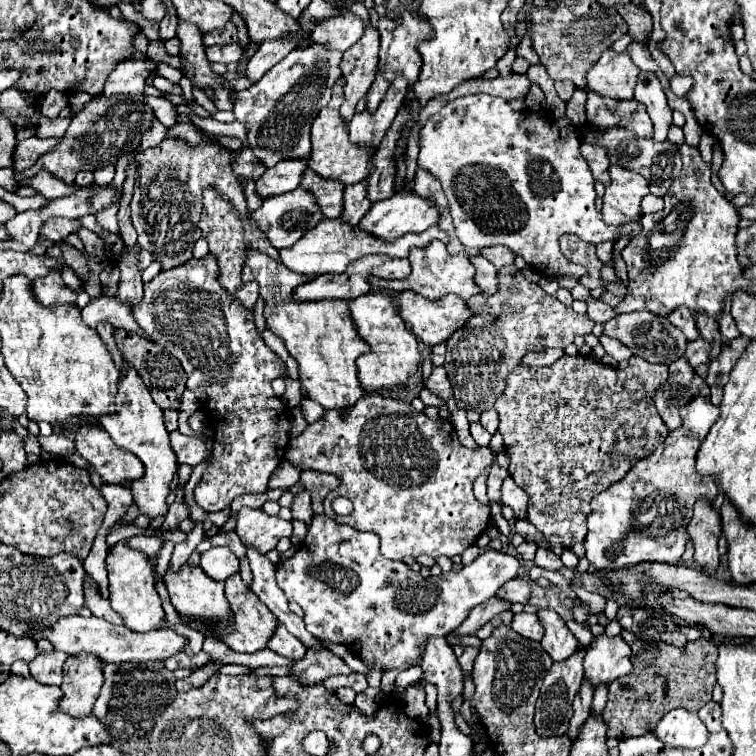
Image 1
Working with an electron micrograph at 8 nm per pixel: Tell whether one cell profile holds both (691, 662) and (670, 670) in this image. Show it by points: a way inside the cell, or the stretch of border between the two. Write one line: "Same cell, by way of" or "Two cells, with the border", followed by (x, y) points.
Same cell, by way of (681, 670)

